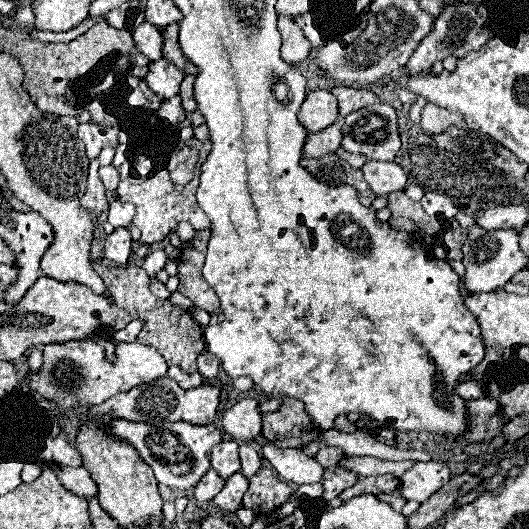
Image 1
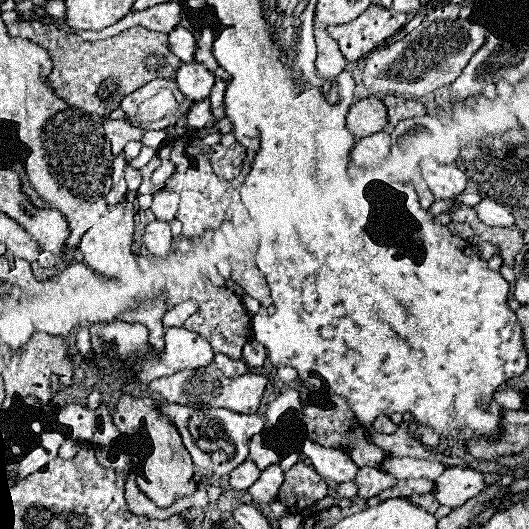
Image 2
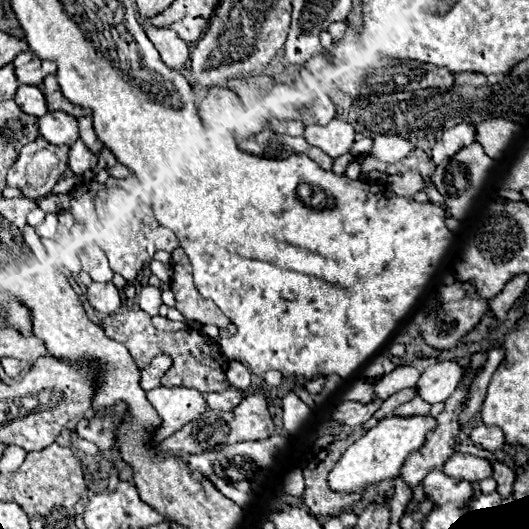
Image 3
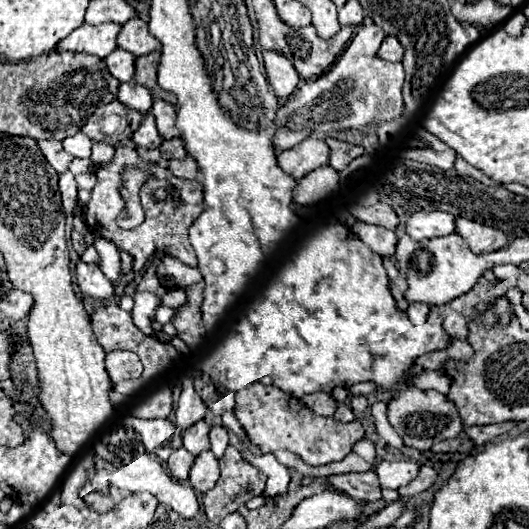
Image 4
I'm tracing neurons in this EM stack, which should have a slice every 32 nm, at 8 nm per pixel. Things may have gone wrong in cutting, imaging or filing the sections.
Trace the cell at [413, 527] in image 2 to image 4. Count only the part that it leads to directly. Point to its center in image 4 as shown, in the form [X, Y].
[319, 512]

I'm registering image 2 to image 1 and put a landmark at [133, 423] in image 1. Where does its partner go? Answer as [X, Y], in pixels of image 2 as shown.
[175, 407]

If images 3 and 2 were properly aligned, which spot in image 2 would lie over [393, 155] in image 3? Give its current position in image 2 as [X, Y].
[488, 219]

